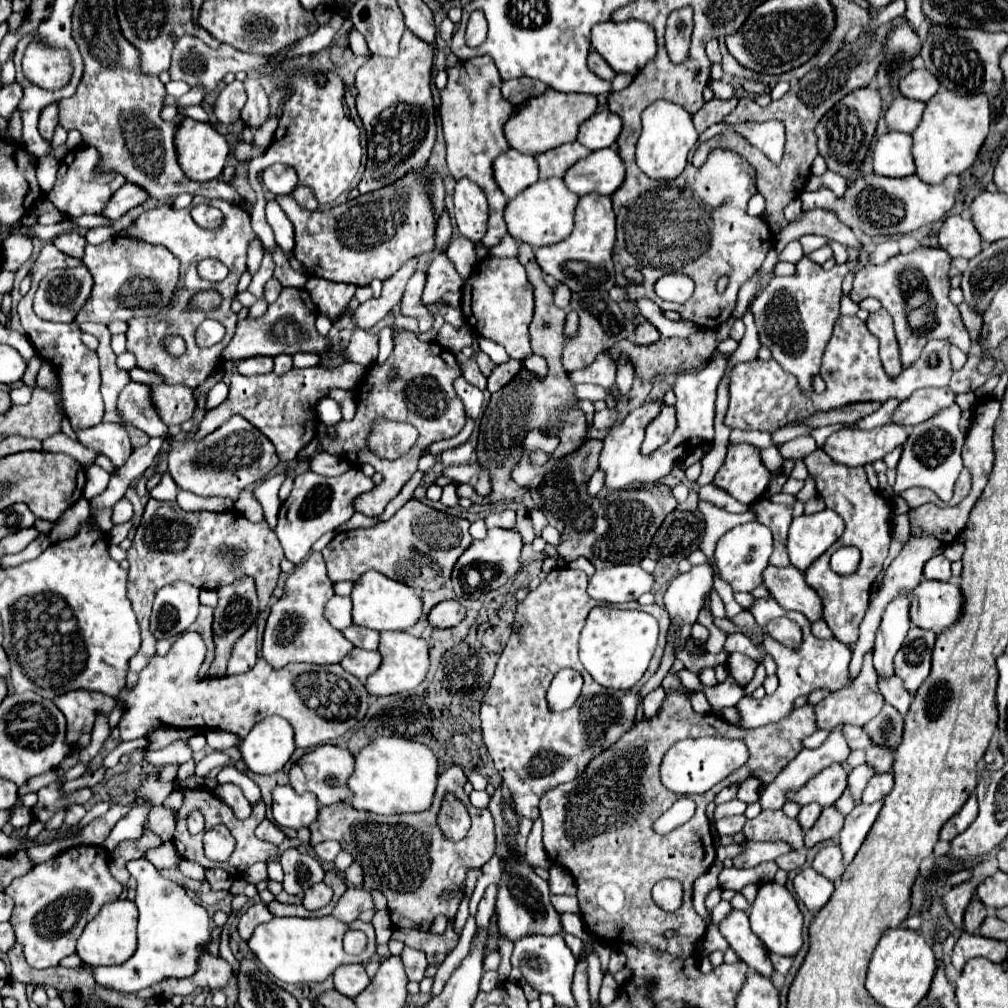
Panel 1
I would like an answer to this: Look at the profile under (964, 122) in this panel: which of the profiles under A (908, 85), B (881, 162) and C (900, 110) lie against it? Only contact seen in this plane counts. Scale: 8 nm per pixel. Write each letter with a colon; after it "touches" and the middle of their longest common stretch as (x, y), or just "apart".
A: touches (933, 95)
B: touches (911, 154)
C: touches (920, 119)

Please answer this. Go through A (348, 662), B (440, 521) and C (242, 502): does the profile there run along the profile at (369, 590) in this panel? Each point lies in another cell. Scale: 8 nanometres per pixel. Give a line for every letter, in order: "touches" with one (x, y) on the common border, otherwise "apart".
A: apart
B: touches (389, 578)
C: apart

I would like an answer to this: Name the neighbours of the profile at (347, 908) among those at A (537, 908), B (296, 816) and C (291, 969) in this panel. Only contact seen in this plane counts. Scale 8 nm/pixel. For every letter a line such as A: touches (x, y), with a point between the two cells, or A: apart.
A: apart
B: apart
C: touches (343, 922)

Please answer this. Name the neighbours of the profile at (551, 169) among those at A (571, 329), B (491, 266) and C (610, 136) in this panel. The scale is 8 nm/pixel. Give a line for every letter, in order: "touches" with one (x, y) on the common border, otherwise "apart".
A: apart
B: apart
C: touches (583, 145)

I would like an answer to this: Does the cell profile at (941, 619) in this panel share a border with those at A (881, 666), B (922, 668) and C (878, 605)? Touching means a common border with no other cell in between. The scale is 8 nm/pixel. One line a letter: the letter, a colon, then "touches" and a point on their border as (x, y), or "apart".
A: touches (908, 611)
B: touches (924, 628)
C: touches (914, 588)

